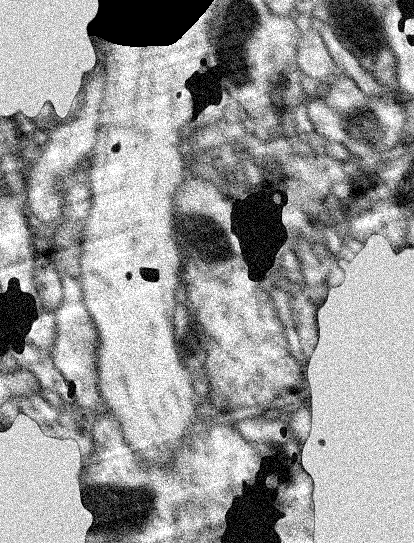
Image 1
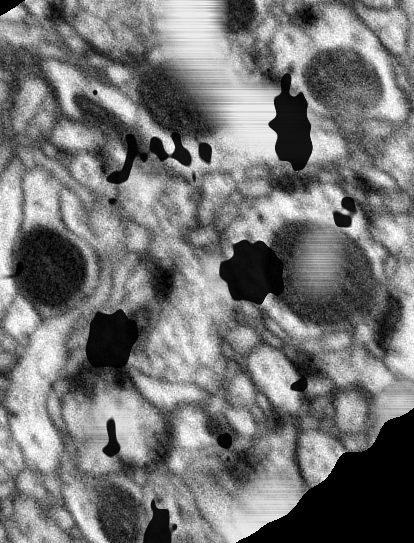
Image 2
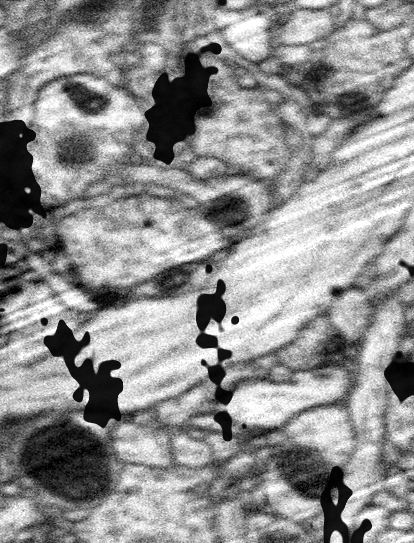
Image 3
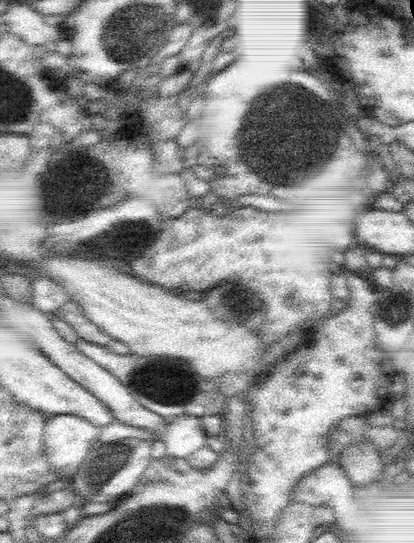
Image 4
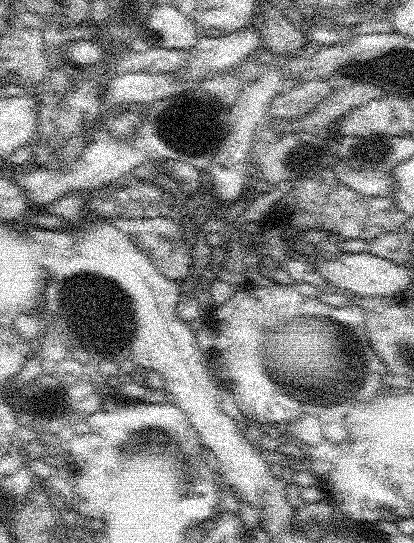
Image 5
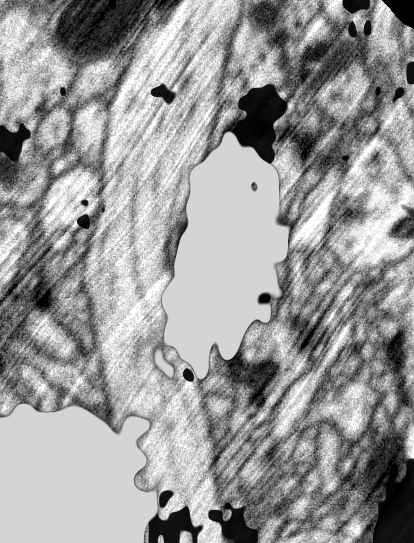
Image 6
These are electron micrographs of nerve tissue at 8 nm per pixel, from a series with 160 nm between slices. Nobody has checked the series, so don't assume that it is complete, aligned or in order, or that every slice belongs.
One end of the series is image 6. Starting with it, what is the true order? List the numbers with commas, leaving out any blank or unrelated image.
6, 3, 1, 4, 2, 5

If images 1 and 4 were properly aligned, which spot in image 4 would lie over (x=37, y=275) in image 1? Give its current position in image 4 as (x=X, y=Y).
(x=90, y=380)

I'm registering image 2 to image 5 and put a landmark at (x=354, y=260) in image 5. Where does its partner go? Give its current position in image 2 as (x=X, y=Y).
(x=244, y=349)

